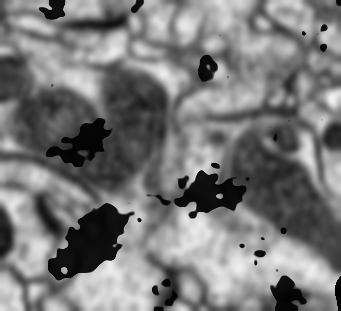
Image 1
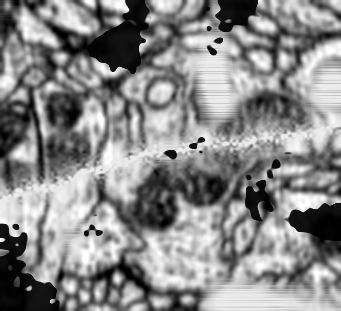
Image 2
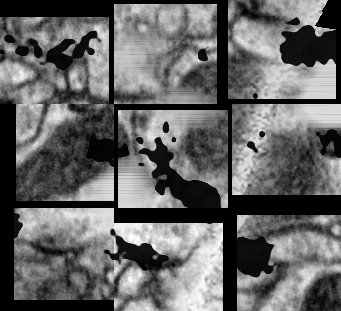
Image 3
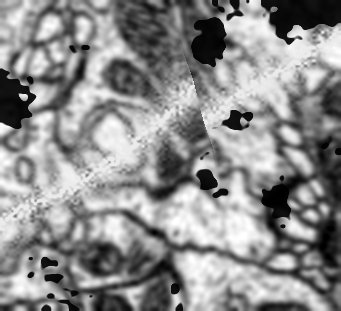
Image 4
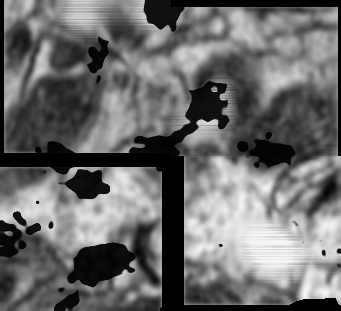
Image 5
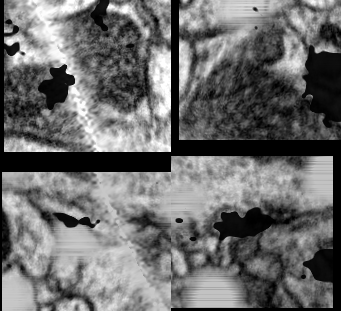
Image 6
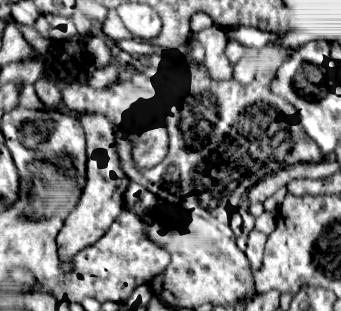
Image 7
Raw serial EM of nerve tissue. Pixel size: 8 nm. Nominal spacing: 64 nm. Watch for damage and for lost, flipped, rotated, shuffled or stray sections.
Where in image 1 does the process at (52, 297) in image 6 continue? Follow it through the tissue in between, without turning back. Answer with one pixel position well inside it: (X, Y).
(36, 289)

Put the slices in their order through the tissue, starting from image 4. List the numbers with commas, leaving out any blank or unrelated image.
4, 2, 7, 5, 1, 3, 6

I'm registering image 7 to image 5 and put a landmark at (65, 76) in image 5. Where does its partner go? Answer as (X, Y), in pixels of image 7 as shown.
(48, 152)

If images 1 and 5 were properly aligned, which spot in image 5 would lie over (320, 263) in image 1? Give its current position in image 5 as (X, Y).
(9, 206)

